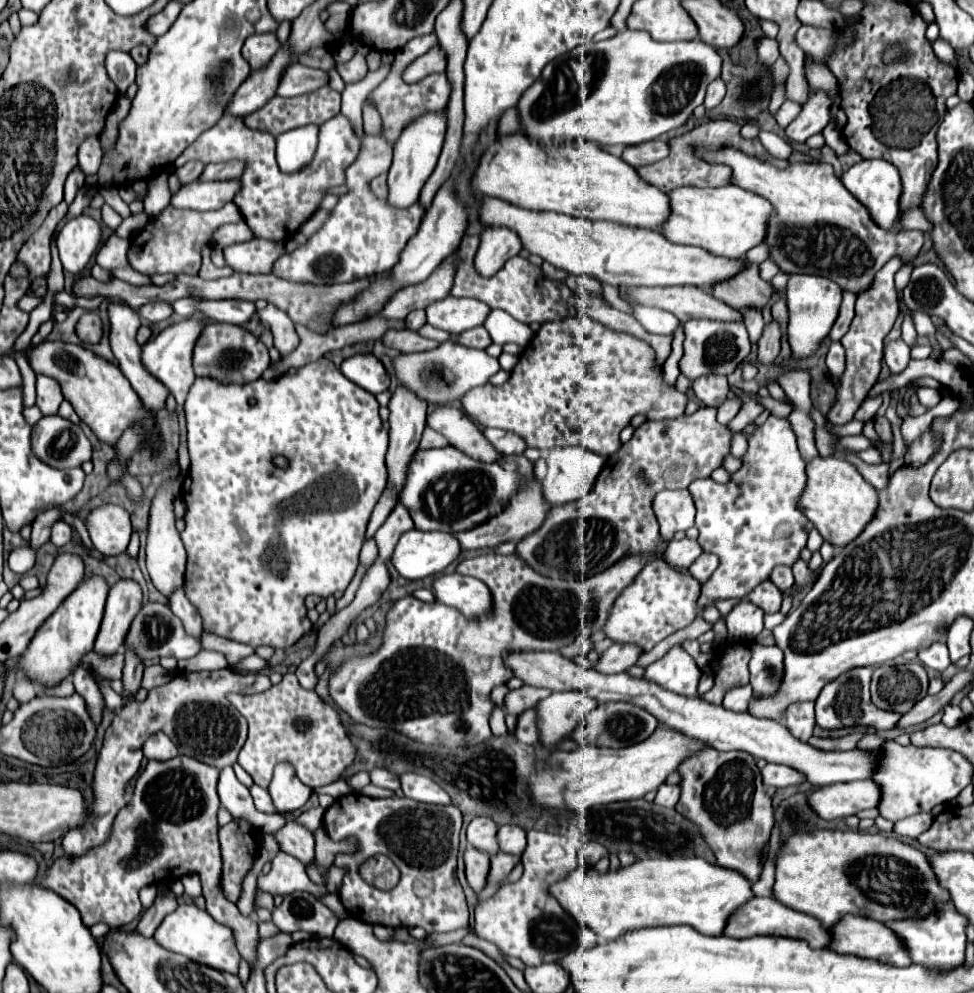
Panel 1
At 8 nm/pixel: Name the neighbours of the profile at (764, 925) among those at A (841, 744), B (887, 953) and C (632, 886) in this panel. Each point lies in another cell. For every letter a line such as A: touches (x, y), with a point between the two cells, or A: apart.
A: apart
B: touches (831, 937)
C: touches (734, 913)

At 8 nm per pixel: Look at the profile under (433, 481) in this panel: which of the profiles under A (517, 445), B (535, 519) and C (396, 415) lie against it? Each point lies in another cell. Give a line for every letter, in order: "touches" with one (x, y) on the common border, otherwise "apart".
A: touches (512, 454)
B: touches (498, 513)
C: touches (407, 473)

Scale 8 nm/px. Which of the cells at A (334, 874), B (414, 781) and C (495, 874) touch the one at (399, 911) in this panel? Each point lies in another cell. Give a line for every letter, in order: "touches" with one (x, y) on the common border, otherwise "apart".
A: touches (341, 881)
B: touches (426, 802)
C: apart

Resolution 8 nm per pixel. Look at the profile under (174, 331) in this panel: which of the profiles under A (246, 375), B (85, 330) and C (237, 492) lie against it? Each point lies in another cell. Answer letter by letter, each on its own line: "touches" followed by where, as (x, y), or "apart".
A: touches (193, 348)
B: apart
C: touches (188, 391)

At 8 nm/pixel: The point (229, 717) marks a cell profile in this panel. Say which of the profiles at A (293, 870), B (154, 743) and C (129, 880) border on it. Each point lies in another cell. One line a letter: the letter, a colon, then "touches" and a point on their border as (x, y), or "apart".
A: apart
B: touches (162, 732)
C: touches (100, 845)

